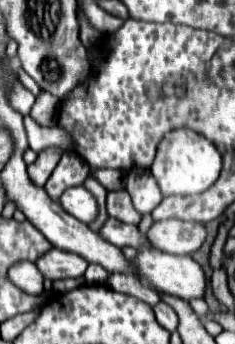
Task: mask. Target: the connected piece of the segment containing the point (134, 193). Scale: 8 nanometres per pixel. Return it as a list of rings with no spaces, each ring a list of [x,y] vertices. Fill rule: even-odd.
[[[132,171],[126,181],[126,191],[130,193],[134,209],[140,215],[150,213],[162,201],[160,189],[156,187],[156,181],[152,179],[150,171]]]

